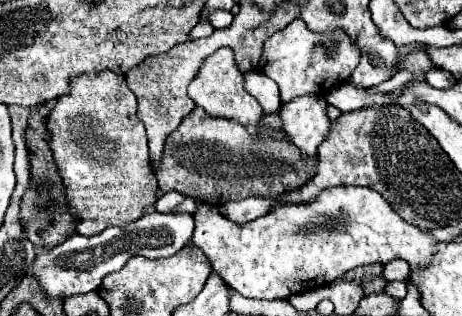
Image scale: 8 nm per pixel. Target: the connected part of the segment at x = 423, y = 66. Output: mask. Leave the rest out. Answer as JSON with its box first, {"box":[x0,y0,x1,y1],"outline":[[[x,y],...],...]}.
{"box":[396,50,436,82],"outline":[[[410,50],[406,56],[400,56],[398,64],[396,64],[398,70],[408,70],[412,72],[412,80],[410,82],[416,82],[416,80],[426,80],[426,72],[436,68],[434,62],[430,60],[430,56],[426,54],[426,50]]]}

